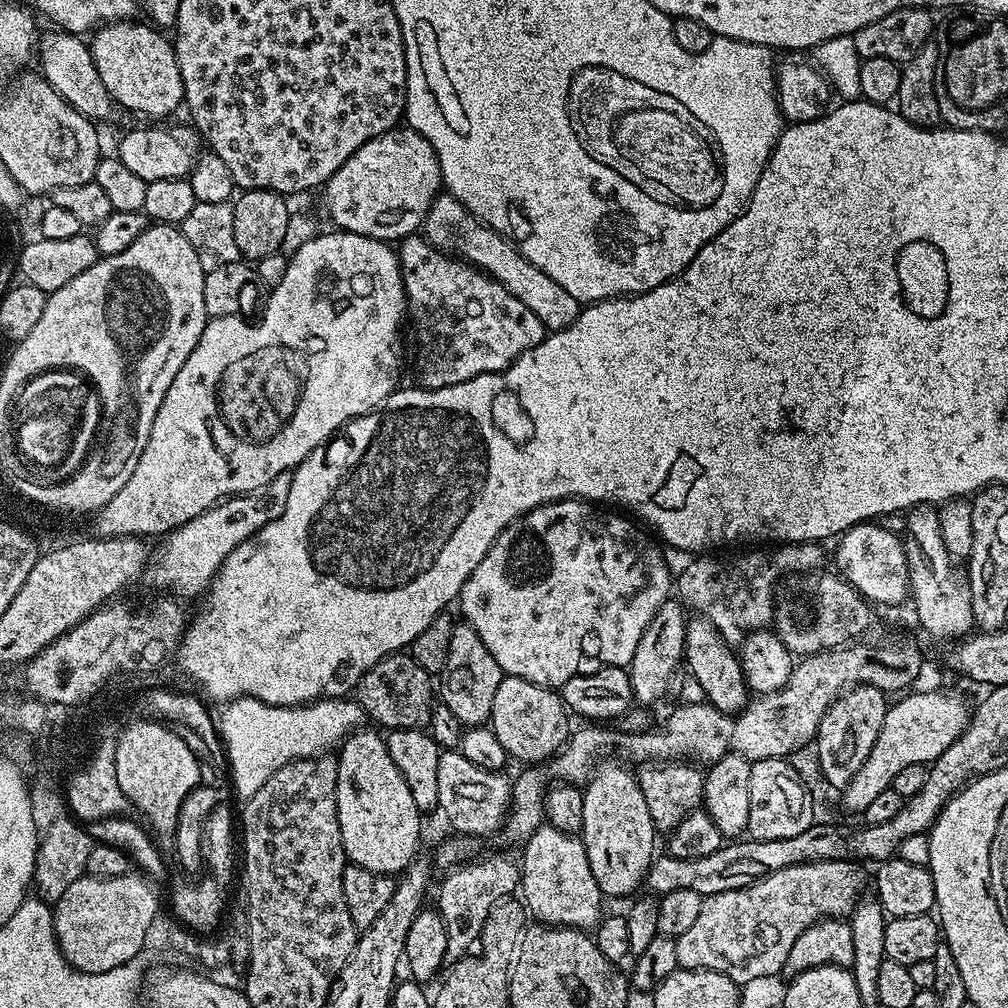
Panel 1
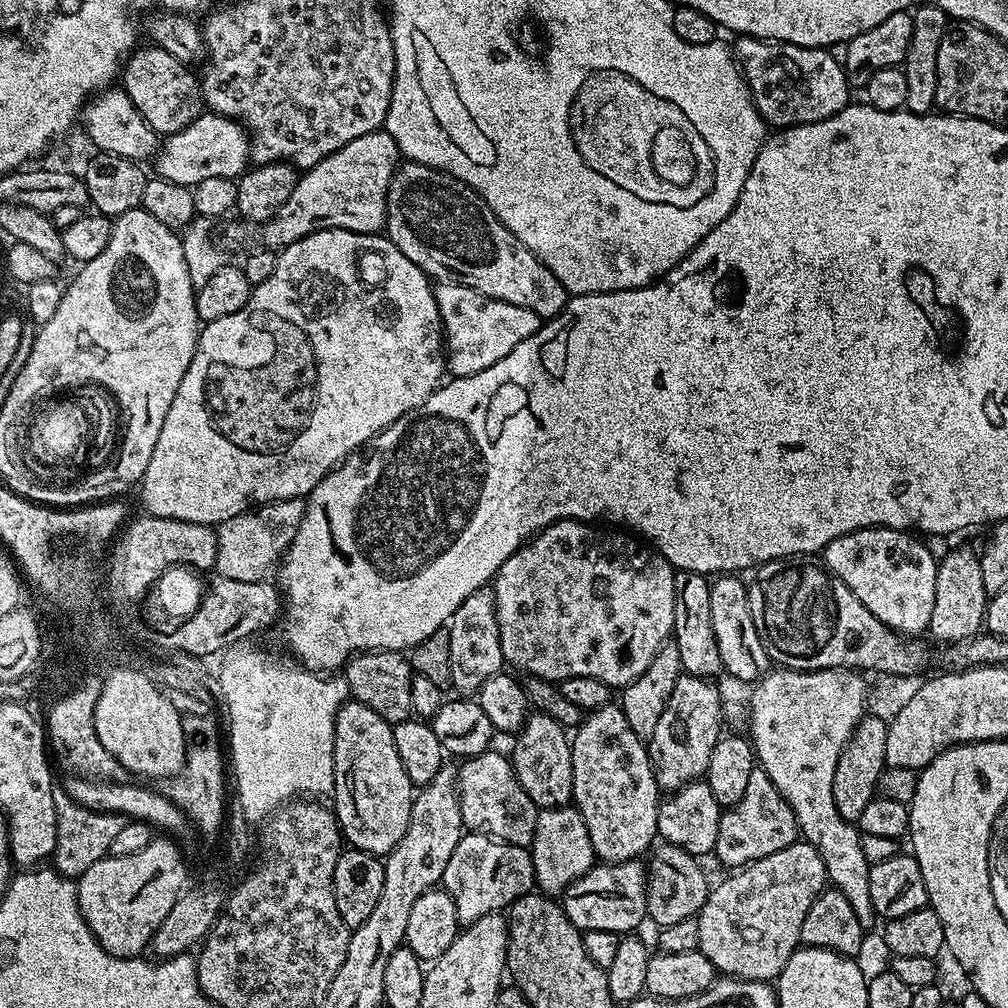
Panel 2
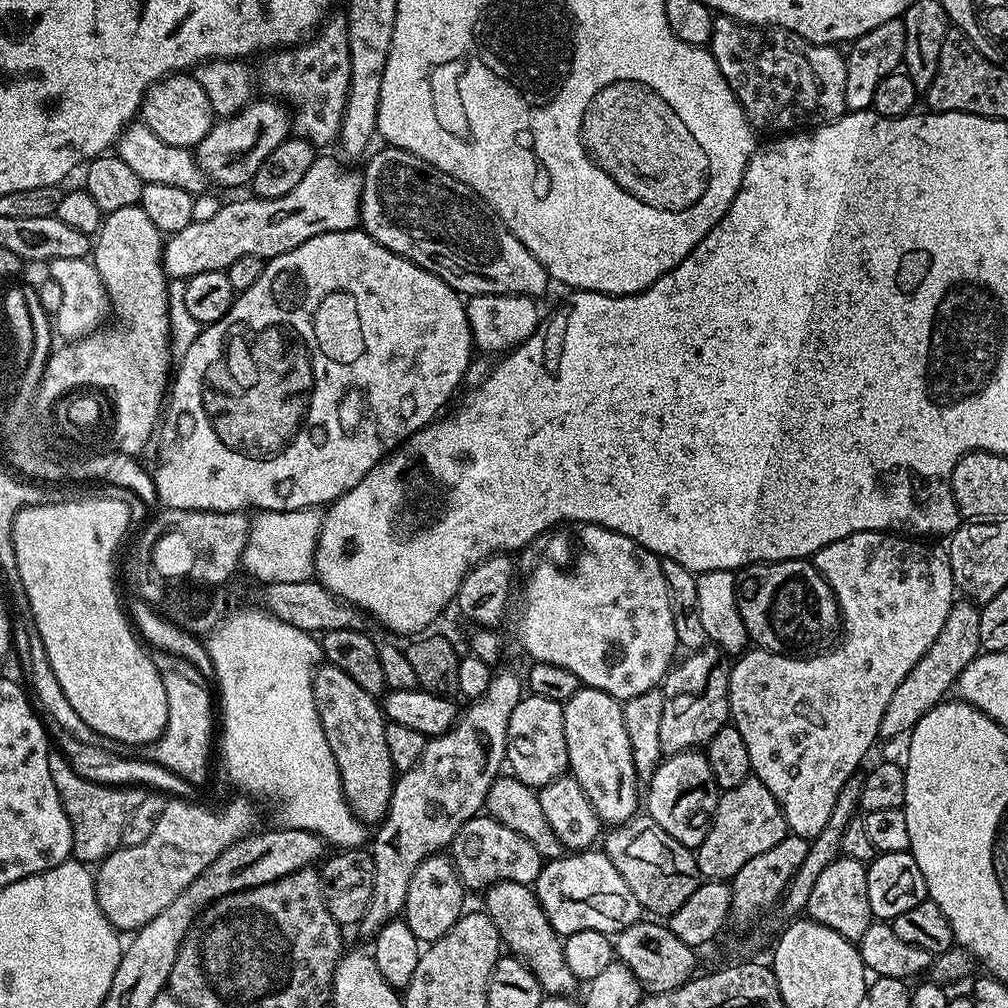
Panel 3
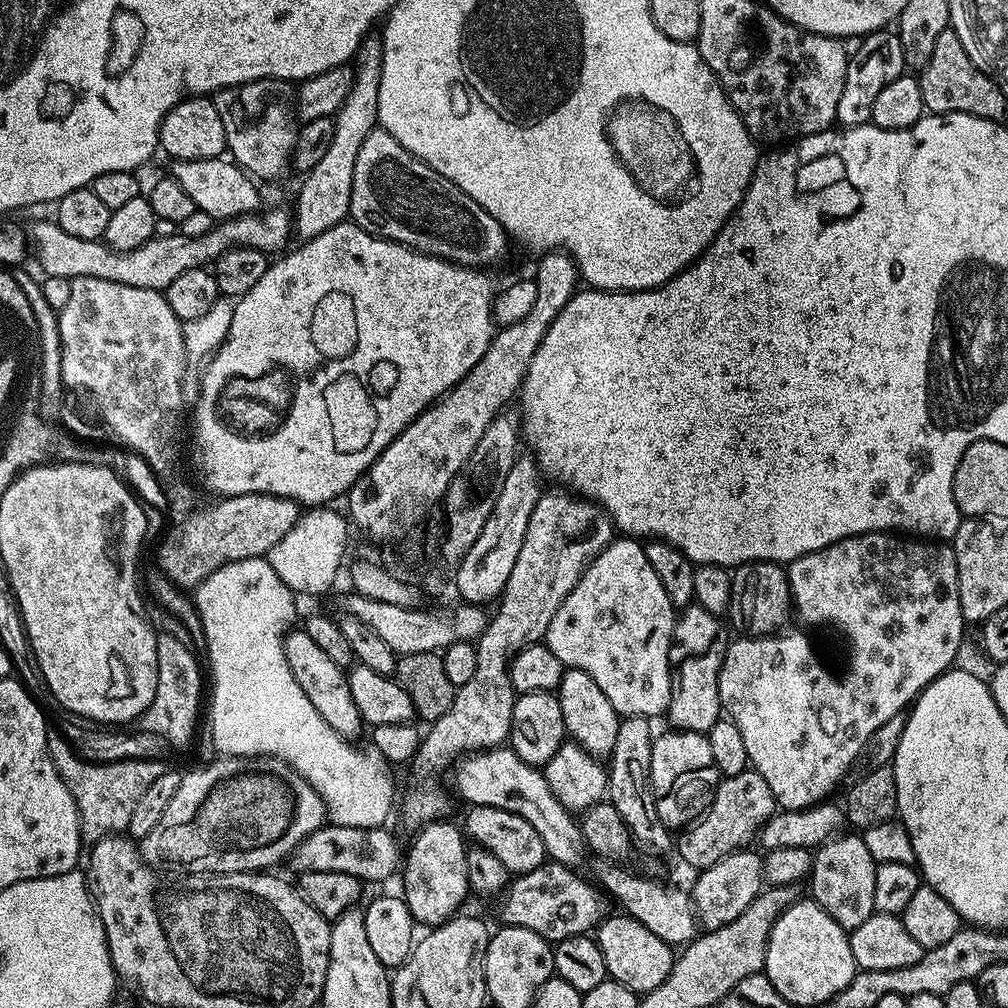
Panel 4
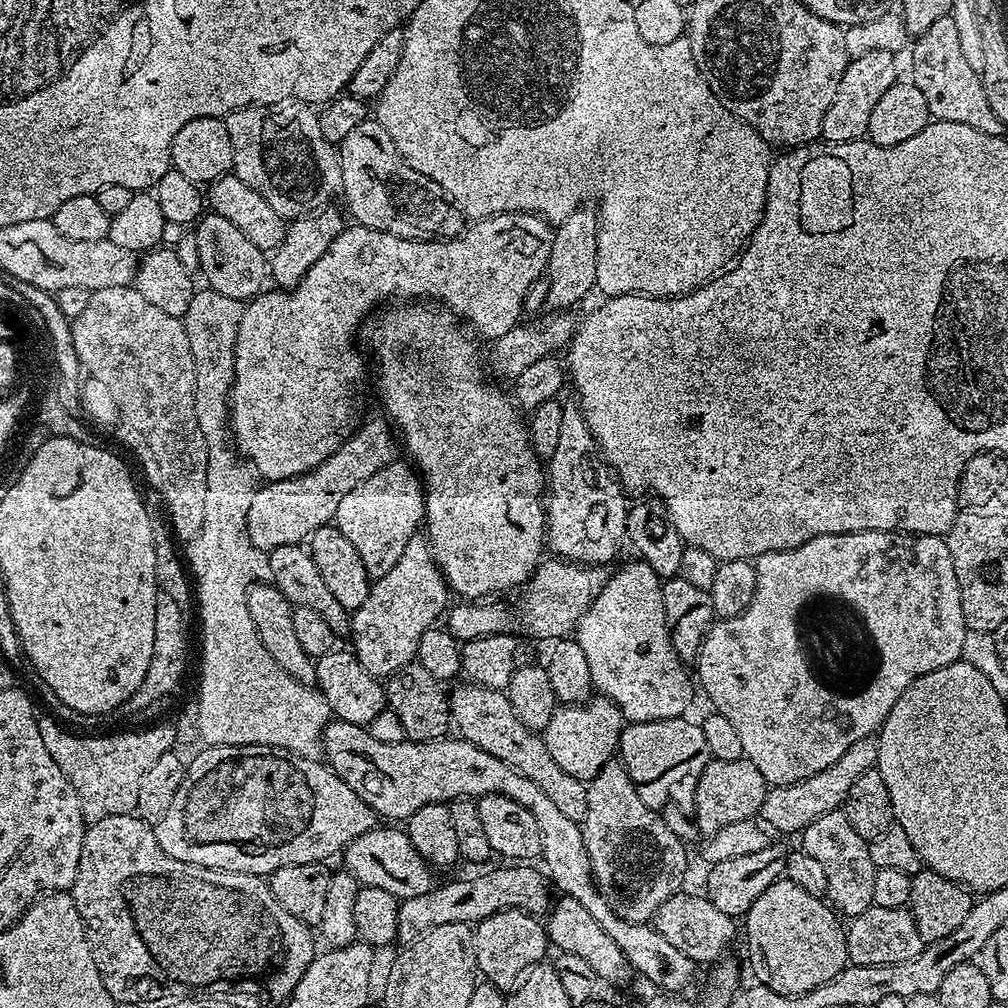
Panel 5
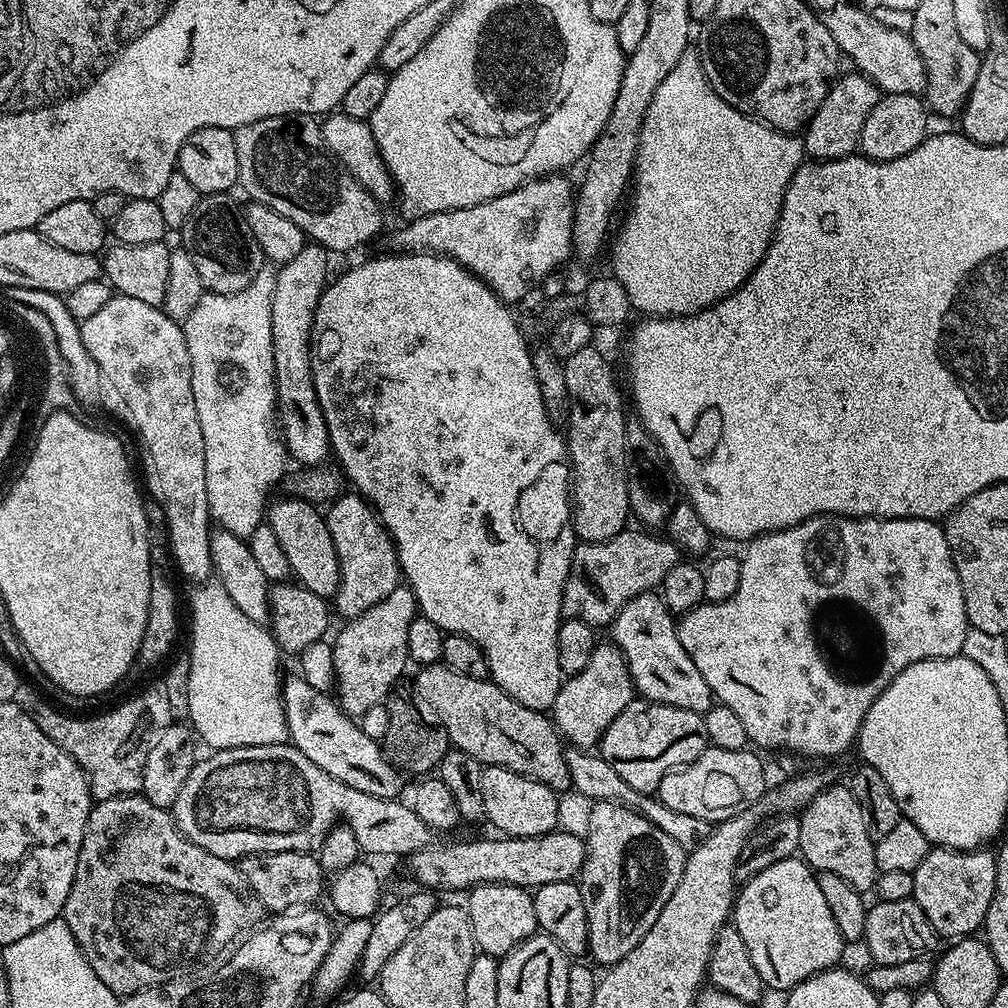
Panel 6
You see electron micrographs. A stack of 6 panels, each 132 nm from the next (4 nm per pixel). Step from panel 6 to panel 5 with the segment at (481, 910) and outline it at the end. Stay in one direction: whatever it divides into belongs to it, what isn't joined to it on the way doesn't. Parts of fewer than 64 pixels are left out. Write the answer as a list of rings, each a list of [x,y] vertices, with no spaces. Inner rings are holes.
[[[507,908],[475,925],[476,967],[487,983],[508,994],[520,983],[529,968],[541,963],[550,949],[548,929],[537,917],[520,908]]]

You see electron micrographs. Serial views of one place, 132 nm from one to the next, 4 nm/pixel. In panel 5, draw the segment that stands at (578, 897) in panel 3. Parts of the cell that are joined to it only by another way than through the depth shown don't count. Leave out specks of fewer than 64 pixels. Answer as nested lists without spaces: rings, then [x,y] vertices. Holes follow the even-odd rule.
[[[516,862],[504,867],[508,868],[496,868],[493,872],[468,876],[465,880],[448,880],[445,884],[443,881],[426,890],[426,894],[418,894],[415,898],[400,901],[396,940],[401,945],[412,944],[416,937],[434,926],[475,926],[481,920],[490,918],[490,914],[498,914],[507,908],[520,908],[531,916],[543,917],[554,903],[554,892],[550,887],[549,877],[539,867],[532,868],[536,866],[528,862]]]

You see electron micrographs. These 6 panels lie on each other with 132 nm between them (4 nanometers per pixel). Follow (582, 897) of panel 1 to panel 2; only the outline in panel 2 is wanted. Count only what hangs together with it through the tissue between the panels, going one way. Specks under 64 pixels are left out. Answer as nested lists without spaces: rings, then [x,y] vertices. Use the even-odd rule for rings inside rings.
[[[575,806],[537,811],[530,851],[536,888],[553,898],[563,894],[576,879],[589,872],[597,863],[596,851],[590,842],[590,830],[586,830],[586,822],[582,822],[582,814]]]

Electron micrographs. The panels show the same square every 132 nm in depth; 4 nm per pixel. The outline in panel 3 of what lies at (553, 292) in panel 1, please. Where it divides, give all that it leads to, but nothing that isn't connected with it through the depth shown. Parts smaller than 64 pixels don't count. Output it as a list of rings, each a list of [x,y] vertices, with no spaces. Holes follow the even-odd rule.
[[[384,146],[381,149],[381,152],[374,153],[375,151],[373,151],[367,157],[367,160],[369,159],[368,165],[362,168],[364,185],[360,195],[360,224],[363,231],[367,232],[369,236],[372,236],[382,246],[389,248],[394,254],[404,256],[410,262],[414,262],[428,272],[434,273],[438,278],[442,278],[442,282],[446,282],[452,289],[465,297],[494,294],[495,296],[530,296],[540,298],[540,295],[547,290],[548,284],[550,285],[548,271],[544,269],[542,262],[538,262],[538,258],[534,258],[534,254],[530,254],[530,250],[526,250],[526,246],[522,246],[522,242],[518,242],[518,238],[514,238],[512,231],[497,218],[496,211],[478,193],[470,190],[470,186],[450,178],[450,174],[442,174],[442,170],[422,162],[422,158],[418,158],[406,150],[391,146]]]

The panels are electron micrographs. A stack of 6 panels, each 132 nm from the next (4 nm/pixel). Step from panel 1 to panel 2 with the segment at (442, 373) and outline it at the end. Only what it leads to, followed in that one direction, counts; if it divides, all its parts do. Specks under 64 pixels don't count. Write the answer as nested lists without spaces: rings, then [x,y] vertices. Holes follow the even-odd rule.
[[[440,282],[435,285],[440,324],[446,341],[446,368],[453,377],[473,376],[494,362],[502,362],[518,342],[530,338],[539,330],[541,319],[530,310],[478,294],[461,284]]]

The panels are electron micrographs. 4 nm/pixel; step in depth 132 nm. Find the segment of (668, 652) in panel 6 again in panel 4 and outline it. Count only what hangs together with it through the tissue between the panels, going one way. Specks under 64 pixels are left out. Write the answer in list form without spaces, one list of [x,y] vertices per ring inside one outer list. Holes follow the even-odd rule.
[[[616,538],[594,557],[588,571],[581,576],[562,606],[558,606],[543,643],[548,645],[565,669],[586,670],[586,674],[598,682],[602,694],[610,698],[610,706],[614,706],[621,717],[663,717],[668,711],[672,693],[672,665],[668,652],[672,648],[676,617],[670,598],[666,598],[662,578],[654,574],[654,566],[650,566],[650,558],[646,558],[644,544],[636,538]]]

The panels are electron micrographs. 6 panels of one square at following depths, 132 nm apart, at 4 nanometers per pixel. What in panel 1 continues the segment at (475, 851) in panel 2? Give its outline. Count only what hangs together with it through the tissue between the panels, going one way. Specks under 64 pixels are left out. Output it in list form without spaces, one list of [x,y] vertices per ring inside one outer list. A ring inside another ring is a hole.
[[[480,856],[461,862],[447,873],[448,876],[440,884],[440,897],[435,907],[438,909],[442,922],[446,922],[446,961],[449,965],[457,964],[460,959],[469,955],[477,947],[490,910],[499,900],[507,900],[519,889],[520,866],[508,856]]]

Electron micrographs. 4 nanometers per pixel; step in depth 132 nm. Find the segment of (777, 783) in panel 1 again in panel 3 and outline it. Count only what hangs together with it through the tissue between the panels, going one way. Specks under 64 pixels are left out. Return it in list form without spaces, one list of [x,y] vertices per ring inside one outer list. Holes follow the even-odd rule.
[[[749,775],[738,786],[723,789],[716,813],[712,819],[706,838],[696,849],[696,861],[701,877],[705,881],[731,881],[733,876],[750,862],[750,858],[758,858],[758,854],[778,846],[782,838],[790,835],[790,829],[774,794],[762,786],[757,776]]]

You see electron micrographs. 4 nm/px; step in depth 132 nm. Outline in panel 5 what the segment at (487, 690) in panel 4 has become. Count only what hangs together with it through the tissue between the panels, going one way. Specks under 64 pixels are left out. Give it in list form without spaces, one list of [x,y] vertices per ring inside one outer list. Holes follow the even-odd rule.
[[[570,402],[564,404],[562,410],[562,434],[558,434],[558,446],[554,446],[554,454],[546,464],[546,488],[550,495],[546,500],[546,544],[549,549],[552,548],[557,557],[574,560],[577,564],[598,564],[601,566],[611,565],[611,560],[620,552],[620,547],[625,547],[628,538],[628,510],[630,507],[629,497],[626,495],[625,489],[622,487],[617,475],[608,467],[608,463],[604,461],[600,455],[599,448],[596,447],[596,439],[590,430],[590,426],[586,422],[584,413],[580,410],[579,403]]]

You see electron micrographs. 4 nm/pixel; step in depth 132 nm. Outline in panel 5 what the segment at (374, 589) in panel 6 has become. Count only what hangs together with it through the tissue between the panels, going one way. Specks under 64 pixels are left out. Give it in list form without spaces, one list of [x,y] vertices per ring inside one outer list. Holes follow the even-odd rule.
[[[387,464],[382,470],[370,474],[370,478],[358,482],[354,490],[342,498],[336,511],[336,528],[350,538],[372,578],[384,576],[386,570],[394,567],[394,562],[402,558],[402,550],[406,550],[406,542],[418,535],[425,519],[426,485],[417,469],[405,464]]]

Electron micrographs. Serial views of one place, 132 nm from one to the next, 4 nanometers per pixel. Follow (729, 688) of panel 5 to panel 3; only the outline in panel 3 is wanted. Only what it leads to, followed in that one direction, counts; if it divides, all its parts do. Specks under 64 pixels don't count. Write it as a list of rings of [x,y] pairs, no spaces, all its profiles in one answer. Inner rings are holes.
[[[888,530],[878,532],[855,532],[846,538],[838,538],[838,542],[830,542],[830,546],[822,546],[816,551],[814,563],[816,569],[824,575],[824,580],[834,594],[836,604],[840,607],[842,621],[842,635],[827,650],[814,655],[797,658],[795,656],[780,656],[777,652],[766,652],[762,648],[753,647],[735,657],[728,674],[728,715],[731,723],[742,734],[742,742],[746,742],[746,751],[750,753],[751,775],[757,776],[774,794],[782,814],[786,818],[791,835],[801,836],[803,840],[812,841],[818,834],[822,834],[822,826],[830,822],[830,814],[834,811],[834,802],[838,802],[838,794],[846,782],[857,775],[856,767],[864,760],[864,755],[872,748],[872,743],[880,736],[882,714],[886,714],[886,705],[894,690],[898,690],[898,682],[914,670],[914,666],[926,654],[930,646],[934,646],[934,638],[942,631],[946,622],[946,614],[950,614],[954,603],[954,585],[952,571],[948,561],[947,551],[943,547],[935,548],[935,543],[925,542],[920,538],[909,538],[904,534],[893,534]]]

